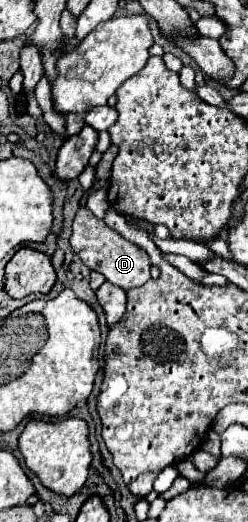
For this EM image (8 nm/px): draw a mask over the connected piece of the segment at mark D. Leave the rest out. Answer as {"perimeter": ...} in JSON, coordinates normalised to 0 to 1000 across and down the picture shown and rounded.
{"perimeter":[[[323,398],[306,406],[306,418],[290,425],[290,452],[282,452],[282,471],[298,479],[298,487],[363,513],[387,517],[403,525],[419,525],[419,533],[492,552],[492,556],[524,556],[540,548],[573,548],[597,533],[605,533],[605,494],[597,487],[516,464],[508,456],[492,456],[476,444],[444,441],[419,421],[395,421],[355,398]]]}

